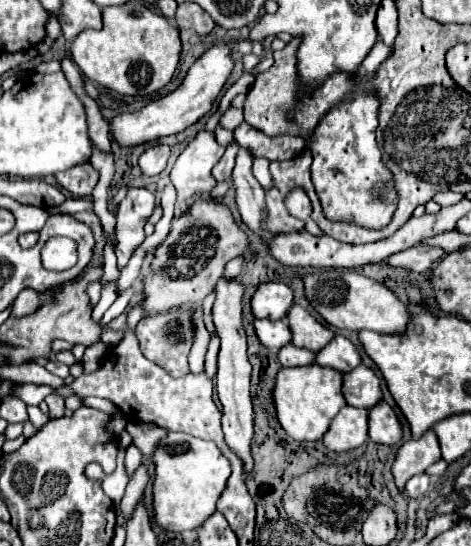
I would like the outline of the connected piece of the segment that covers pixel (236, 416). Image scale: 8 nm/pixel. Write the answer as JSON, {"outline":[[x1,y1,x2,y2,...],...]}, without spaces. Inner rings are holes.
{"outline":[[220,278,216,284,216,300,212,306,214,326,220,336,220,352,218,352,218,374,216,374,216,390,222,402,222,430,230,448,242,458,244,470,252,472,252,456,250,456,250,442,252,442,252,400,250,400,250,372,252,366,246,356,246,332,242,326,242,298,244,298,244,284,238,278]]}

